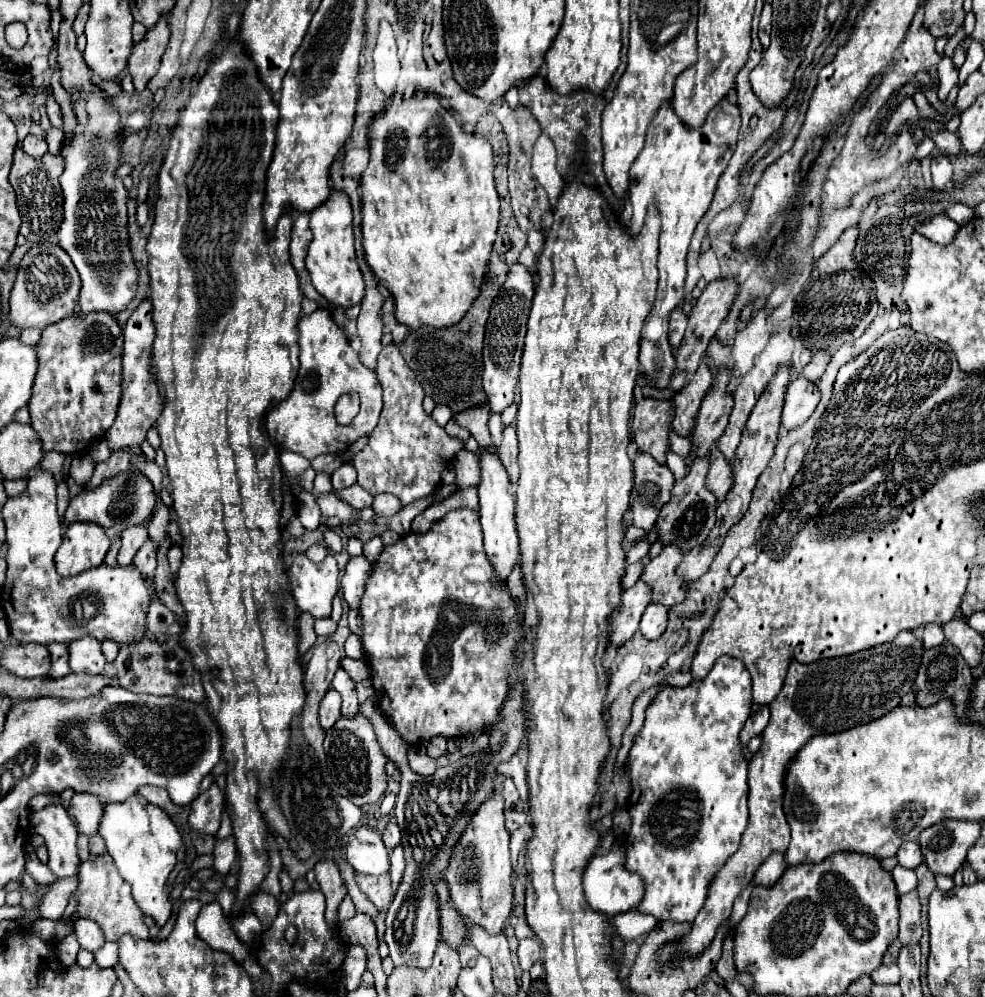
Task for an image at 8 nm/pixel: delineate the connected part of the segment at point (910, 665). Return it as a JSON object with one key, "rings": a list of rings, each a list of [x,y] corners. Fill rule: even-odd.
{"rings":[[[900,632],[896,640],[888,644],[880,644],[850,656],[816,660],[812,664],[790,664],[780,694],[770,702],[770,722],[762,732],[762,748],[758,754],[754,754],[754,758],[748,764],[750,820],[742,842],[738,850],[730,856],[730,860],[722,866],[718,876],[712,880],[710,894],[706,898],[706,904],[702,906],[702,912],[698,912],[692,930],[680,942],[666,944],[662,950],[662,960],[674,958],[680,952],[700,954],[712,942],[712,936],[716,934],[718,926],[730,916],[734,898],[750,884],[758,866],[772,852],[788,848],[790,826],[782,812],[784,764],[788,764],[788,760],[796,756],[798,748],[802,748],[812,736],[836,734],[858,724],[876,720],[886,712],[894,710],[900,702],[900,696],[912,688],[912,676],[918,668],[922,650],[922,640],[918,640],[912,632]],[[862,674],[870,674],[874,682],[862,684]],[[886,676],[890,678],[888,682]]]}

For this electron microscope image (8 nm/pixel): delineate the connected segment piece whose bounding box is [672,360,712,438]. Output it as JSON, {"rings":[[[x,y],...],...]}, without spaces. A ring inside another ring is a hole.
{"rings":[[[706,360],[700,362],[694,378],[674,396],[674,406],[676,406],[676,418],[674,418],[674,432],[680,436],[690,438],[694,428],[696,428],[696,416],[698,408],[702,404],[702,398],[708,394],[712,384],[712,370]]]}

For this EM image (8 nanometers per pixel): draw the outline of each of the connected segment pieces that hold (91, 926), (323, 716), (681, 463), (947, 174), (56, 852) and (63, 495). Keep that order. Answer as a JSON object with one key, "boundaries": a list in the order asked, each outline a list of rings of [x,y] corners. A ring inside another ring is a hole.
{"boundaries":[[[[78,918],[76,920],[76,938],[82,950],[90,950],[96,952],[106,940],[102,940],[102,930],[98,928],[98,924],[94,924],[94,920],[86,920],[86,918]]],[[[330,688],[326,692],[326,696],[322,698],[318,716],[320,716],[320,726],[324,730],[330,730],[338,722],[338,718],[340,718],[340,694],[334,688]]],[[[668,452],[668,460],[666,460],[666,466],[674,472],[676,480],[682,480],[686,476],[686,460],[674,452]]],[[[946,154],[932,158],[932,178],[934,178],[936,188],[944,188],[944,184],[952,180],[952,164]]],[[[48,806],[32,814],[32,830],[42,834],[48,846],[48,868],[56,876],[76,876],[80,870],[80,856],[76,848],[78,830],[62,806]]],[[[62,484],[62,486],[58,486],[58,516],[60,516],[60,520],[64,522],[64,512],[66,512],[66,508],[68,508],[68,504],[70,504],[70,498],[68,498],[68,486],[66,484]]]]}

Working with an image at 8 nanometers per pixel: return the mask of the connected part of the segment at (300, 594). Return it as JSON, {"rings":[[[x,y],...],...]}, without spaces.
{"rings":[[[298,554],[286,568],[286,576],[300,614],[310,612],[314,618],[330,616],[332,600],[338,592],[338,566],[330,554],[320,564]]]}

